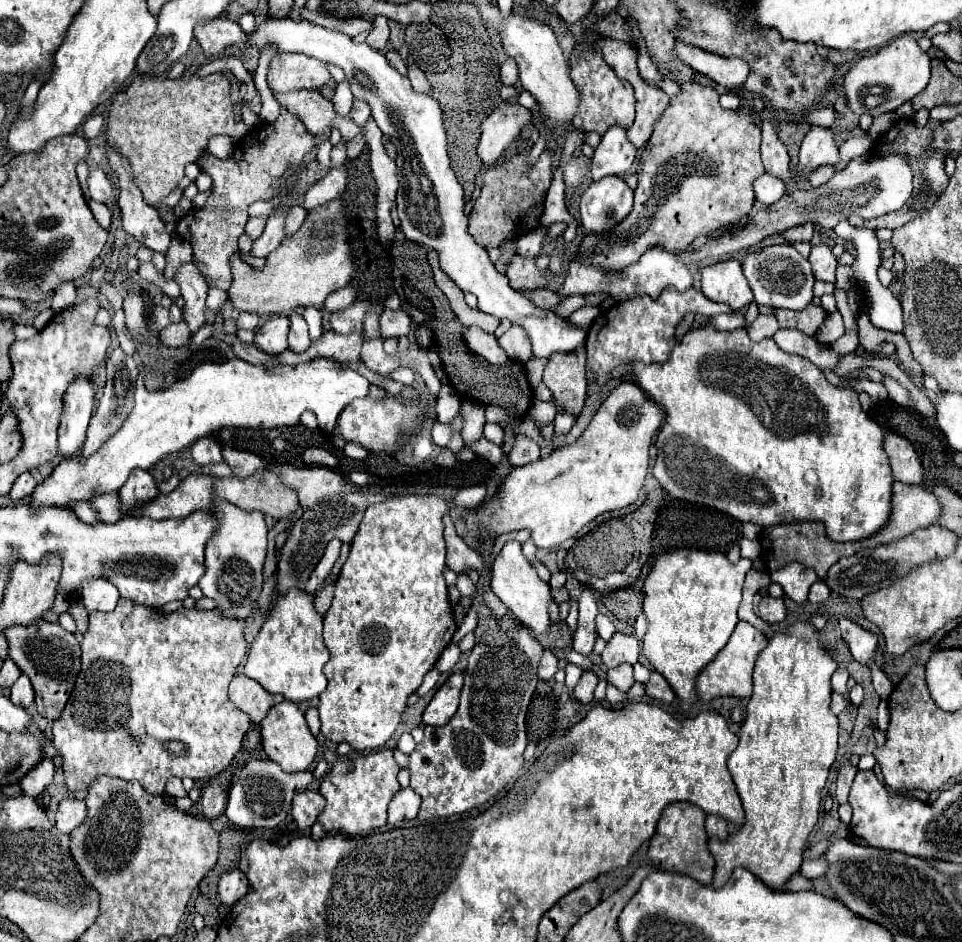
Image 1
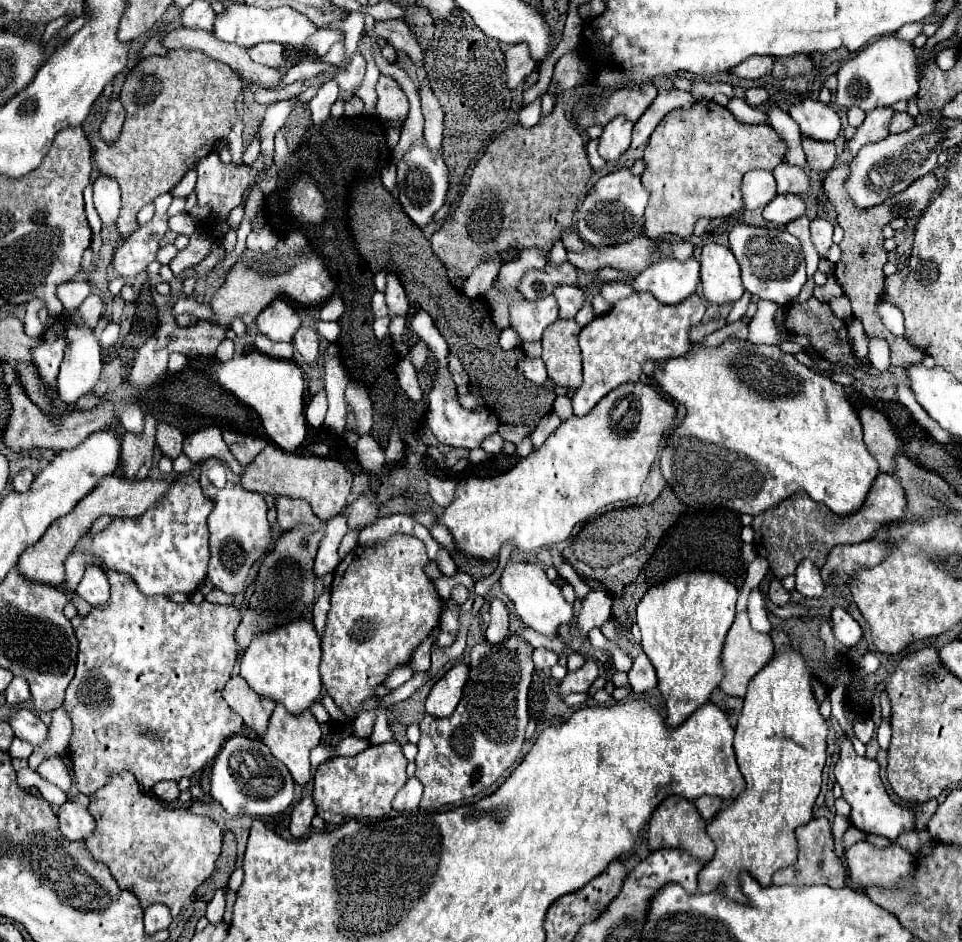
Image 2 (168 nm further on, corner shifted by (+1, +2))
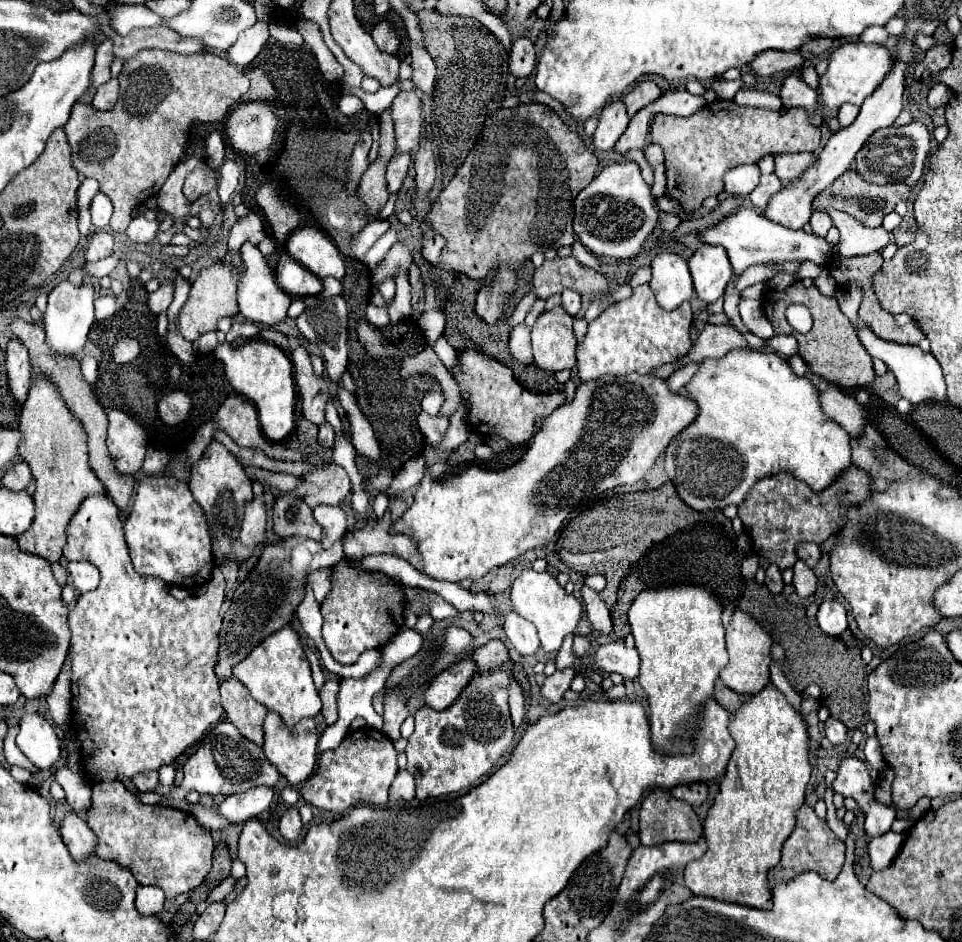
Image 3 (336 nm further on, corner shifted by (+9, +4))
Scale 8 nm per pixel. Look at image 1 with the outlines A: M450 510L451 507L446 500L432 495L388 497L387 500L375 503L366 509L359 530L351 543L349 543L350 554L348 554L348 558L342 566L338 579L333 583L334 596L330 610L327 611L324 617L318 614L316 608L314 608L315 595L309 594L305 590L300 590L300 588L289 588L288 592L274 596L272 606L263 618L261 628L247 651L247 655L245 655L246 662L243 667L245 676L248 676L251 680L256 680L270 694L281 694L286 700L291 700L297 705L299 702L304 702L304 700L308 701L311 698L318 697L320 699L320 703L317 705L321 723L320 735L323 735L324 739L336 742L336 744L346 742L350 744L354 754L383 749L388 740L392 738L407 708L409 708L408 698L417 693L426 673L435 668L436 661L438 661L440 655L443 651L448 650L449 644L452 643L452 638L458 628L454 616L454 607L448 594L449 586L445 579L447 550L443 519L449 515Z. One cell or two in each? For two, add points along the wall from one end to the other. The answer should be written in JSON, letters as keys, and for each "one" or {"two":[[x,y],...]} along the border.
{"A":{"two":[[323,617],[321,635],[329,658],[322,668],[326,686],[316,696]]}}

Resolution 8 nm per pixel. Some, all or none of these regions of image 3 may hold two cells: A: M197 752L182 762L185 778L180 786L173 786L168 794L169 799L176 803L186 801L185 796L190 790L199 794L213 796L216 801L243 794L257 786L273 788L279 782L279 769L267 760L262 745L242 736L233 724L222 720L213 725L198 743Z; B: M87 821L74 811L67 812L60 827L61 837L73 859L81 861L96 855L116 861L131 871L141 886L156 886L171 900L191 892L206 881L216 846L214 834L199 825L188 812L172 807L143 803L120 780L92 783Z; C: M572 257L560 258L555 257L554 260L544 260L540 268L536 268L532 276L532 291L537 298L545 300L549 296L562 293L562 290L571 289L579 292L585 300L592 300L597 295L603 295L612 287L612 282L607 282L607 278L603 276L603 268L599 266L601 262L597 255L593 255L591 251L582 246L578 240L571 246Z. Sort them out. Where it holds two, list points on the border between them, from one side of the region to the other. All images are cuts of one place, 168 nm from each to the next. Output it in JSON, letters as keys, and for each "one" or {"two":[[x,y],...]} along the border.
{"A":"one","B":{"two":[[87,821],[88,827],[96,838],[93,846],[94,854]]},"C":{"two":[[571,257],[574,257],[588,267],[600,271]]}}

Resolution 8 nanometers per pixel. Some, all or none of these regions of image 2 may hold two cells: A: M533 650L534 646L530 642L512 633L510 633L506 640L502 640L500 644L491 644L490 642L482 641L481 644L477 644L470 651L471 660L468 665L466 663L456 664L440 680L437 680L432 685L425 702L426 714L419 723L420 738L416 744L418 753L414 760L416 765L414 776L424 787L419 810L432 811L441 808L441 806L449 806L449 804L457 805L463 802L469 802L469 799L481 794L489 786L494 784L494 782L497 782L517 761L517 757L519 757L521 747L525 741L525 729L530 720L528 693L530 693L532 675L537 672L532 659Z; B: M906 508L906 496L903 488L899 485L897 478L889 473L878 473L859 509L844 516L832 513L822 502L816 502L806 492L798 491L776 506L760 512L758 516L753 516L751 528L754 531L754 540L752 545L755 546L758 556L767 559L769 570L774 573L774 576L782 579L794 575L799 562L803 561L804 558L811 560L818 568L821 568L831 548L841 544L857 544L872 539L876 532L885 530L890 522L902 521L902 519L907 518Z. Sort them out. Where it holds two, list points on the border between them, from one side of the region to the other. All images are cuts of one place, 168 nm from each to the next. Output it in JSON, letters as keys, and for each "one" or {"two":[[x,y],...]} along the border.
{"A":{"two":[[469,665],[462,695],[450,714],[437,717],[432,716],[428,712],[426,713]]},"B":"one"}

